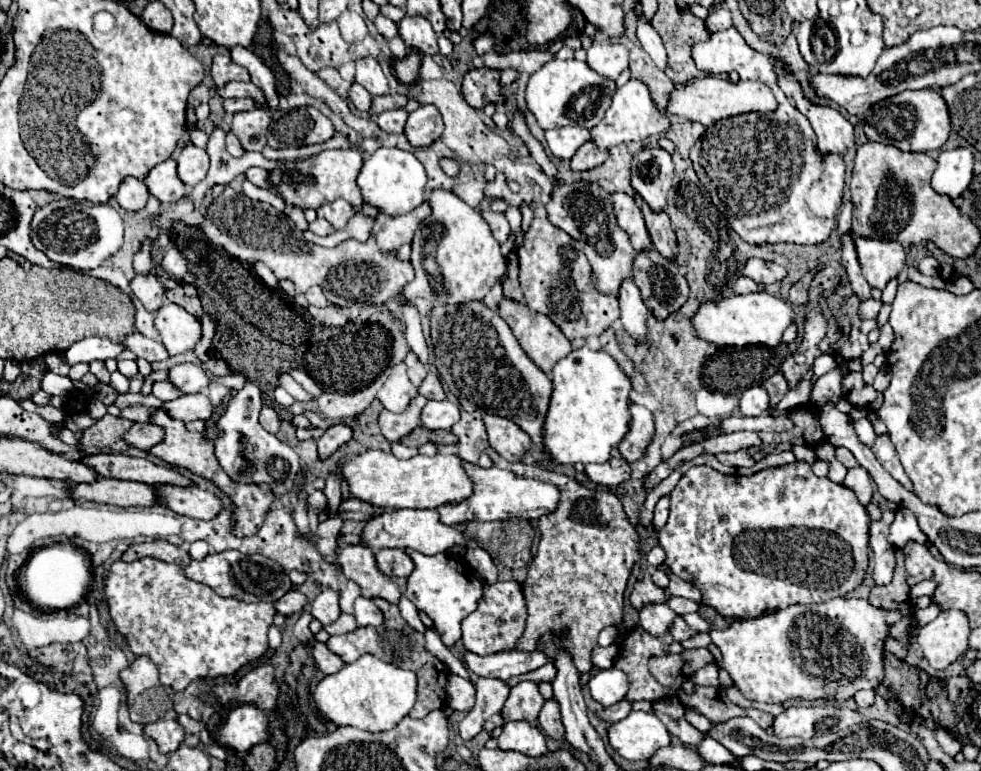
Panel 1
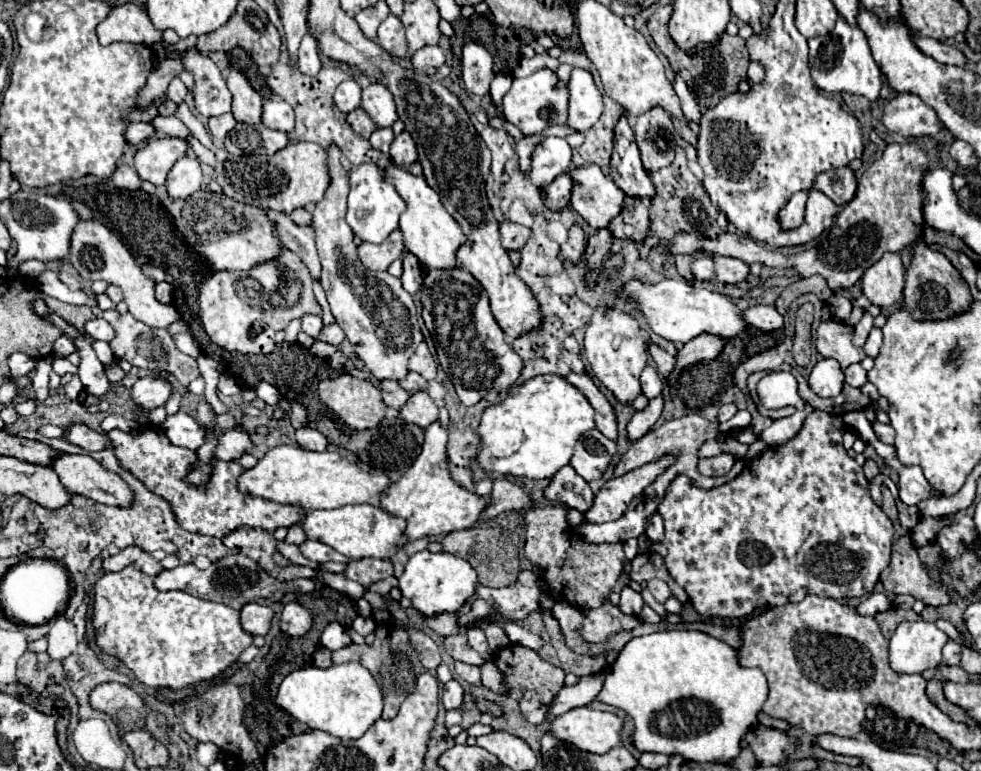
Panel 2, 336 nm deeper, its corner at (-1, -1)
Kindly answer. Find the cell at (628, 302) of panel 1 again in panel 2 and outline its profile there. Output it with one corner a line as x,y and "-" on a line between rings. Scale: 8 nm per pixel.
646,366
642,376
640,376
640,382
642,382
642,394
652,400
656,396
662,394
662,388
664,388
664,382
662,378
658,376
658,372
652,368
652,366

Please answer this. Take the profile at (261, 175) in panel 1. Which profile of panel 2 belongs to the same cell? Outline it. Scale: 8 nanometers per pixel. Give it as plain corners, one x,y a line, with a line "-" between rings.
154,116
150,120
150,124
154,126
158,136
178,136
178,138
186,138
190,134
190,130
176,118
176,116

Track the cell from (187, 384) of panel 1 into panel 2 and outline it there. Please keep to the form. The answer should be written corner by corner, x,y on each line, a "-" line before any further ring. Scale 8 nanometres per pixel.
144,376
130,388
130,400
144,410
154,410
158,406
164,406
170,394
172,394
170,384
156,376

